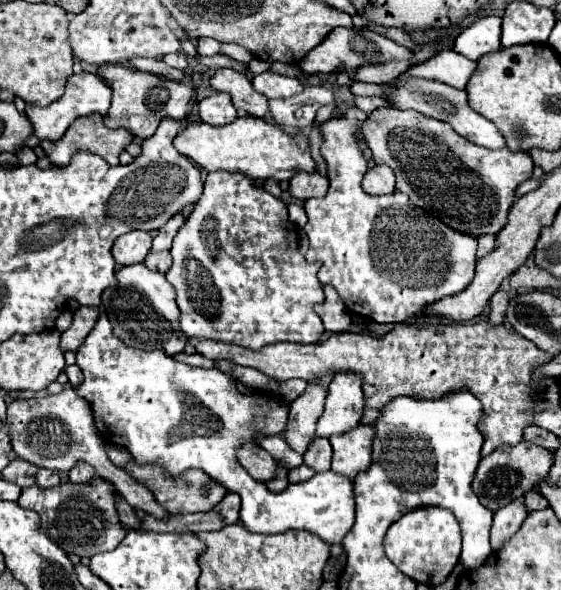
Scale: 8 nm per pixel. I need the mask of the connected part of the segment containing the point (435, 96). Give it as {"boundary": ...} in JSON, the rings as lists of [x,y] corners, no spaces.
{"boundary":[[[396,79],[392,83],[396,89],[388,95],[384,95],[392,107],[398,107],[398,109],[414,109],[414,111],[420,111],[422,115],[426,117],[432,117],[432,119],[438,119],[438,121],[446,121],[454,127],[454,131],[458,131],[462,137],[466,137],[468,141],[472,141],[474,145],[480,145],[480,147],[490,147],[490,149],[498,149],[498,147],[504,147],[504,137],[500,137],[498,129],[494,123],[490,123],[488,119],[484,119],[480,113],[472,111],[470,105],[468,105],[468,95],[466,91],[460,91],[460,89],[454,89],[446,83],[440,83],[440,81],[430,81],[430,79]]]}

